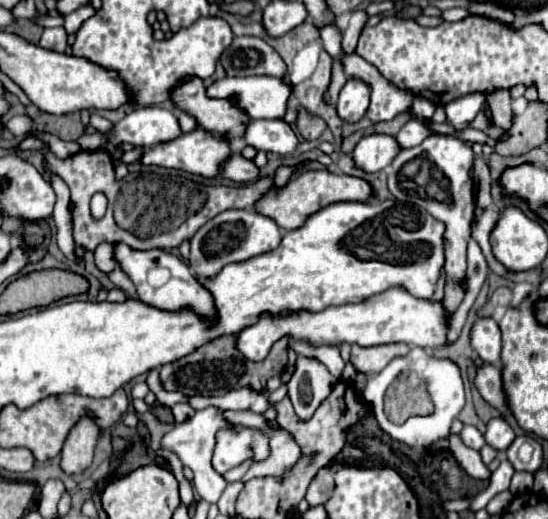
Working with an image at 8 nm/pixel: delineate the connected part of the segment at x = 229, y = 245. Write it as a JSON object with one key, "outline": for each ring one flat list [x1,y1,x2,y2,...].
{"outline":[[231,209,225,213,219,213,207,225,203,225,195,237,191,239,191,255,189,255,189,267,191,271,201,277,201,279,211,279,215,277,225,265,229,263,239,263,247,261,255,255,273,251,281,243,281,229,277,227,275,221,269,217,255,213,255,211,245,211,245,209]]}

